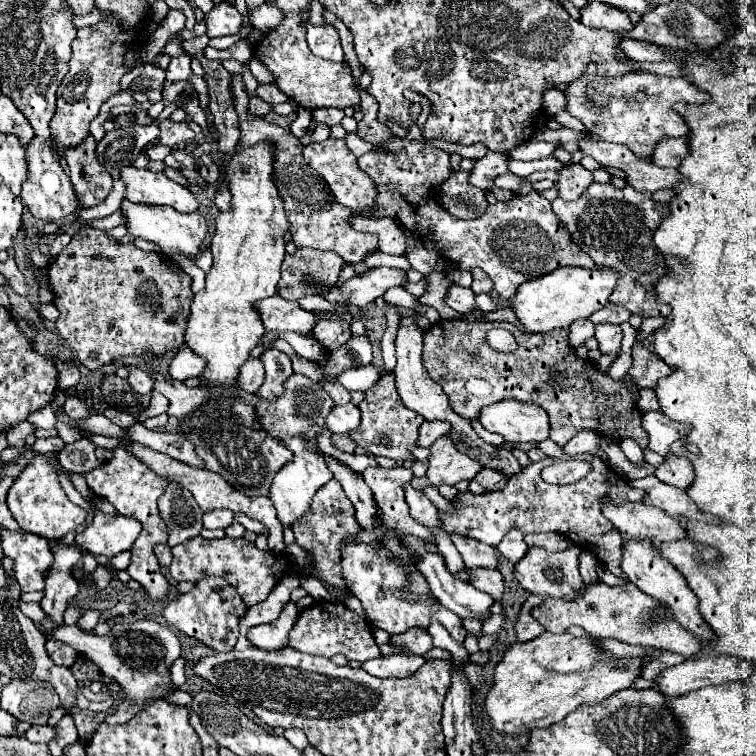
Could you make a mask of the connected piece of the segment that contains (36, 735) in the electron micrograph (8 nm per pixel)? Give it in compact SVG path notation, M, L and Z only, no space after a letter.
M32 726L28 732L26 732L26 738L30 740L30 742L44 742L44 744L48 744L52 738L56 736L56 730L52 728L52 726Z

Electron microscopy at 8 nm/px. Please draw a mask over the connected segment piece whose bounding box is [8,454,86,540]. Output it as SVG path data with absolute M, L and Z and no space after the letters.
M36 454L22 470L22 474L14 480L8 492L8 508L24 532L44 536L46 540L56 540L86 522L86 510L70 502L58 482L56 472L46 464L46 458L42 454Z

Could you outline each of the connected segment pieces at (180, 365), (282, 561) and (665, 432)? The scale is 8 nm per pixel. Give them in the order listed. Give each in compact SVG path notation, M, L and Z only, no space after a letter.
M184 346L174 354L174 358L168 366L168 372L174 380L184 382L188 378L196 378L204 370L204 366L206 366L204 360L200 356L196 356L194 352L190 352L190 348Z
M196 536L196 538L186 540L184 544L178 544L176 548L172 548L172 554L174 554L174 560L170 564L172 578L174 578L174 574L180 574L180 582L182 580L196 582L204 576L224 576L224 580L228 580L228 584L232 584L232 588L236 588L236 592L248 606L254 606L254 604L266 600L266 596L276 588L276 584L284 576L290 576L292 570L294 570L294 574L304 576L304 572L298 568L296 562L292 562L290 556L280 556L272 550L260 550L260 548L256 548L254 542L248 542L244 538L226 536L222 540L206 540L202 536Z
M642 412L642 428L648 432L650 448L660 456L670 454L670 446L676 440L684 440L690 432L690 424L680 424L668 418L664 412Z

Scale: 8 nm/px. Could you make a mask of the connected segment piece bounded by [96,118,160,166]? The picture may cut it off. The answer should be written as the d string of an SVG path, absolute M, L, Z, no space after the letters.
M152 120L148 126L116 128L106 132L106 136L96 144L96 156L102 158L108 148L108 166L130 166L138 158L140 150L160 136L160 120Z

